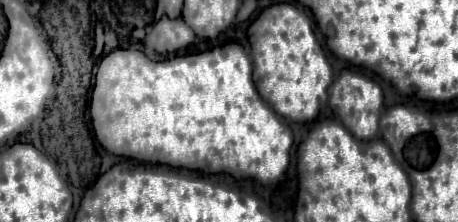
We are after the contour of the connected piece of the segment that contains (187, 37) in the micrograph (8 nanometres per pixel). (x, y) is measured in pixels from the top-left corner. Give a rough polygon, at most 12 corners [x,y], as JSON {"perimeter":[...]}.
{"perimeter":[[162,17],[144,43],[160,55],[194,43],[194,31],[178,19]]}

